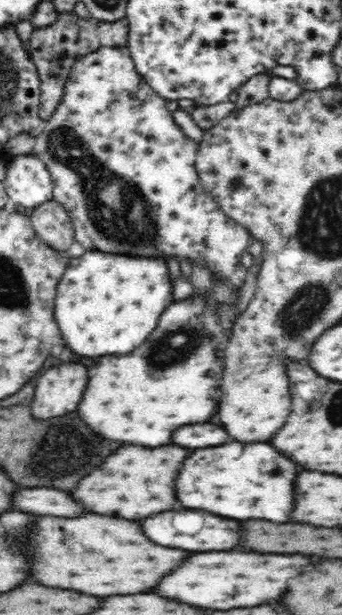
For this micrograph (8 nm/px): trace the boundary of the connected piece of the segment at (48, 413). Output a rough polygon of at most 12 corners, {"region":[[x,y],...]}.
{"region":[[83,364],[49,368],[37,384],[33,416],[75,410],[87,386]]}

